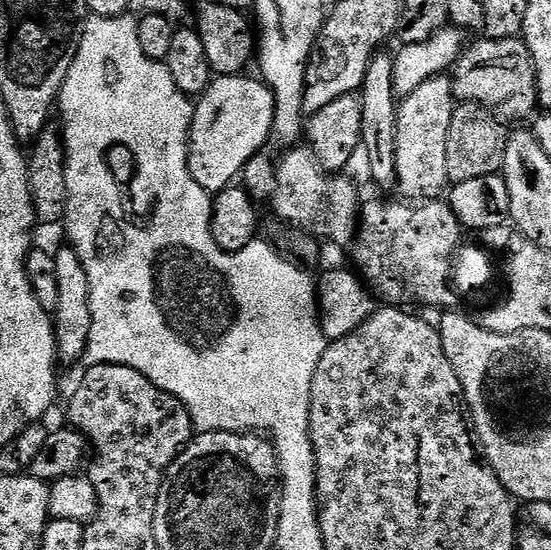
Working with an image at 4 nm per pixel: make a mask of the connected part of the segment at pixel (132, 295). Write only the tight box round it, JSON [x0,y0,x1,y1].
[56,16,328,534]

